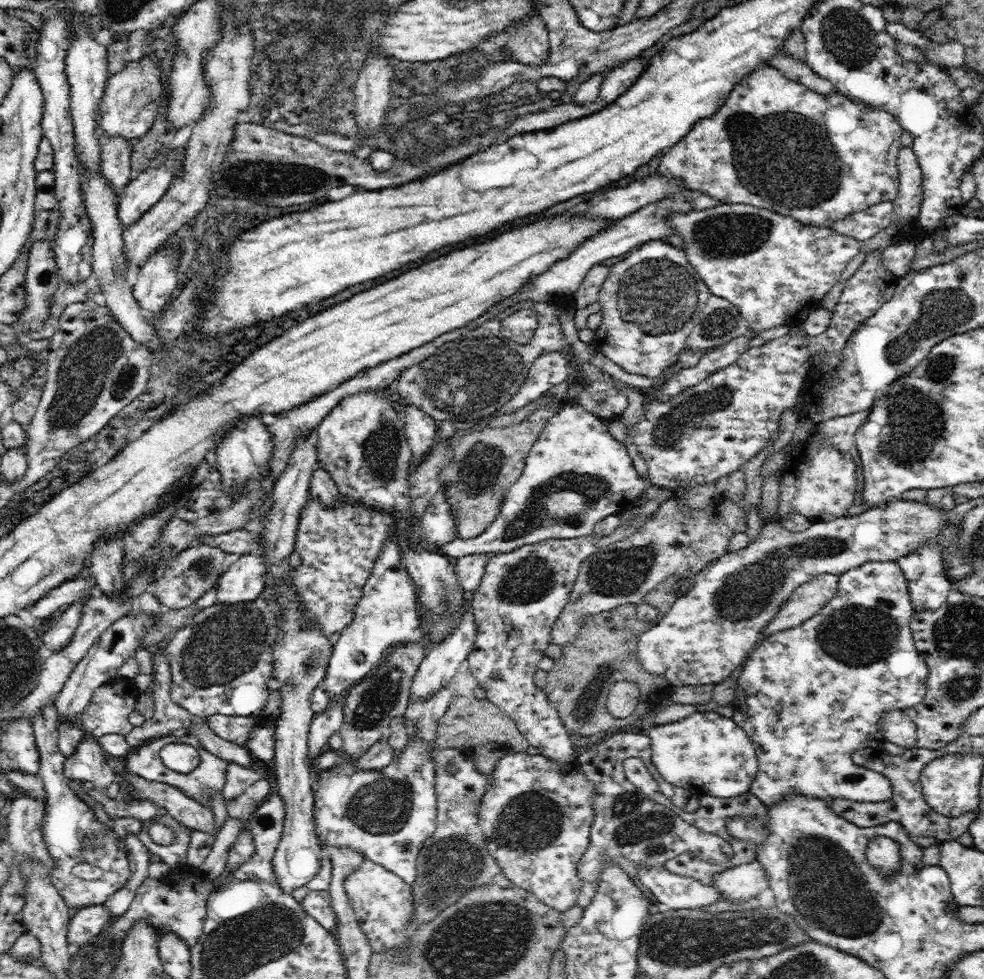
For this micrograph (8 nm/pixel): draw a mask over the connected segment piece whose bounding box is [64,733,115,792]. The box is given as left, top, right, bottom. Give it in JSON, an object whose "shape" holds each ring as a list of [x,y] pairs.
{"shape":[[[85,733],[76,752],[66,758],[64,775],[68,780],[91,783],[102,792],[115,780],[115,772],[92,733]]]}

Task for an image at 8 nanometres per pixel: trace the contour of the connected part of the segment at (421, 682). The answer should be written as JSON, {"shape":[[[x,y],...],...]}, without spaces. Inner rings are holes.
{"shape":[[[466,609],[452,634],[449,634],[436,646],[427,650],[423,661],[420,663],[418,672],[414,676],[412,686],[410,686],[410,699],[420,699],[420,701],[425,698],[429,699],[431,694],[440,691],[442,687],[448,686],[462,661],[467,660],[467,656],[470,654],[472,646],[474,646],[474,640],[476,640],[476,632],[478,632],[478,627],[474,623],[472,611]]]}

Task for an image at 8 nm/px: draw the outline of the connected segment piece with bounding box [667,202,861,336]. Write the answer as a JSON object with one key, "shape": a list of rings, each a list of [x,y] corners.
{"shape":[[[720,203],[712,208],[707,208],[703,211],[692,212],[677,212],[667,218],[668,224],[673,228],[673,232],[684,240],[684,249],[688,263],[696,269],[698,275],[704,280],[709,292],[713,296],[718,296],[724,300],[728,300],[732,305],[736,306],[743,318],[748,322],[749,330],[760,335],[762,332],[768,331],[770,328],[775,328],[781,325],[793,327],[802,327],[807,320],[807,316],[820,308],[822,299],[833,286],[839,282],[846,265],[858,254],[861,241],[840,234],[832,227],[812,226],[811,224],[802,224],[802,221],[792,218],[792,216],[782,216],[778,212],[772,212],[765,208],[756,208],[751,204],[726,204]]]}

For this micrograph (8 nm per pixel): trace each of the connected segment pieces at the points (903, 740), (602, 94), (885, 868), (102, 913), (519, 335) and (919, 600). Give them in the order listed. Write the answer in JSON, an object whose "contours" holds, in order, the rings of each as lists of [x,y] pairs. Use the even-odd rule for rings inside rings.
{"contours":[[[[894,709],[885,712],[881,720],[881,731],[887,742],[912,749],[918,742],[916,724],[912,722],[906,709]]],[[[638,56],[607,72],[599,92],[599,99],[603,102],[604,107],[612,104],[634,84],[635,80],[638,80],[644,69],[648,68],[648,61]]],[[[877,836],[867,844],[867,861],[878,871],[880,877],[890,877],[899,872],[900,847],[898,843],[885,836]]],[[[90,904],[77,910],[68,927],[68,944],[77,948],[92,942],[108,927],[111,915],[103,904]]],[[[533,309],[510,312],[501,320],[501,335],[521,346],[533,340],[536,328],[538,328],[537,312]]],[[[924,543],[897,563],[907,580],[911,605],[915,612],[940,608],[952,589],[944,575],[942,551],[938,544]]]]}

